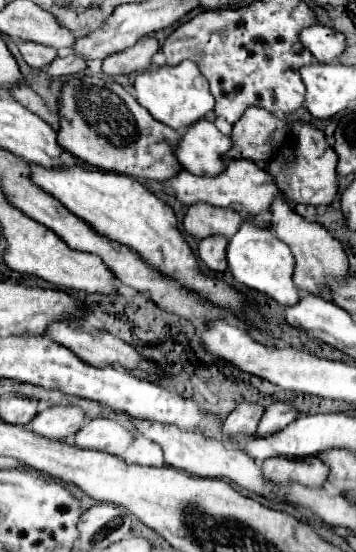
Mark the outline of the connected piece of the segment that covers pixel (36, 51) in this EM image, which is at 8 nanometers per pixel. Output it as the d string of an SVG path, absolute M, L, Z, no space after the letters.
M18 40L18 48L22 58L34 66L34 68L44 68L46 64L50 64L58 52L52 46L44 46L44 44L36 44L36 42L26 42L26 40Z

